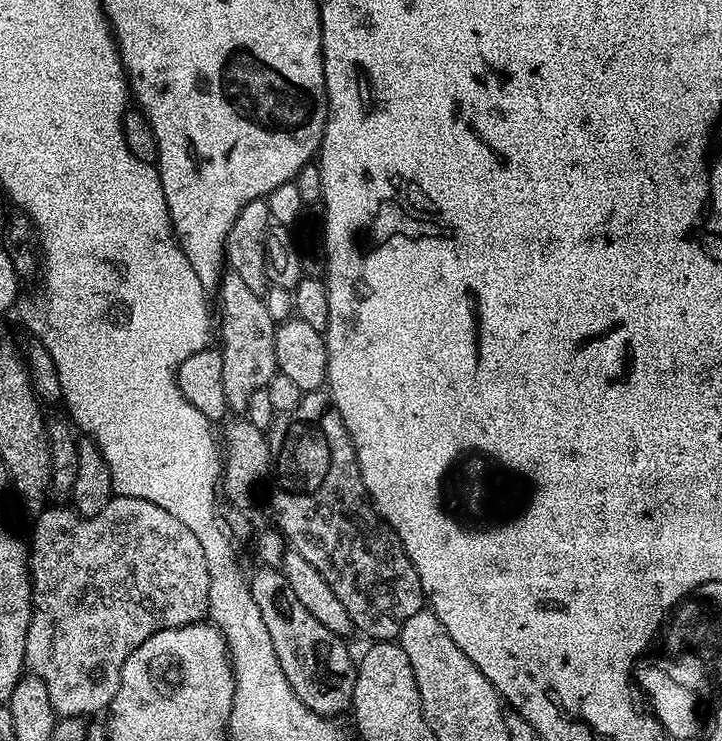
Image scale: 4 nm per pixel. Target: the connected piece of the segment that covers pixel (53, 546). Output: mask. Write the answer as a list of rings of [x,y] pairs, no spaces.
[[[113,495],[110,502],[106,502],[106,510],[102,510],[93,516],[82,516],[79,512],[71,507],[52,508],[45,507],[44,511],[35,517],[36,525],[32,528],[32,544],[30,540],[30,551],[28,553],[28,571],[32,574],[32,613],[30,614],[30,626],[26,634],[26,650],[24,651],[24,662],[27,671],[31,675],[38,677],[46,686],[46,694],[50,698],[50,706],[55,710],[57,717],[79,716],[81,718],[92,718],[95,712],[103,713],[109,707],[114,698],[114,694],[118,694],[118,686],[120,685],[120,671],[126,662],[126,658],[130,658],[130,654],[138,646],[142,646],[142,642],[146,642],[146,638],[150,638],[154,633],[161,632],[167,628],[184,629],[187,624],[195,624],[205,619],[208,610],[208,595],[210,594],[210,574],[206,566],[206,554],[202,554],[202,546],[198,542],[198,538],[194,538],[193,532],[188,527],[182,526],[182,522],[178,522],[178,518],[174,518],[174,514],[170,514],[167,510],[162,510],[162,506],[154,506],[154,502],[146,502],[146,498],[130,498],[129,496]]]

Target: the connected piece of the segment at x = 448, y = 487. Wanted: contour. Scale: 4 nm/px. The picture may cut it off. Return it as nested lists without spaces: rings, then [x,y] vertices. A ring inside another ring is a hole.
[[[460,448],[448,464],[444,464],[444,472],[440,472],[440,480],[436,484],[436,505],[445,518],[460,532],[468,536],[488,536],[488,532],[500,532],[500,528],[508,528],[508,524],[516,524],[524,512],[528,512],[528,504],[532,504],[532,483],[524,472],[512,468],[512,464],[504,464],[500,456],[492,456],[492,452],[484,452],[484,448]]]

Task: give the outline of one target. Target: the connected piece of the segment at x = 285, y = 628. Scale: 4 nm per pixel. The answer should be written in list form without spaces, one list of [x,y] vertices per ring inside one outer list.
[[[257,568],[257,572],[250,576],[250,587],[254,602],[258,602],[258,611],[262,613],[262,622],[266,622],[270,642],[274,642],[275,667],[286,674],[290,690],[294,690],[294,694],[298,694],[300,701],[314,714],[336,718],[339,712],[347,713],[352,706],[356,664],[354,656],[352,660],[344,645],[345,637],[326,630],[326,626],[322,626],[322,622],[318,622],[302,602],[298,602],[280,568]]]

